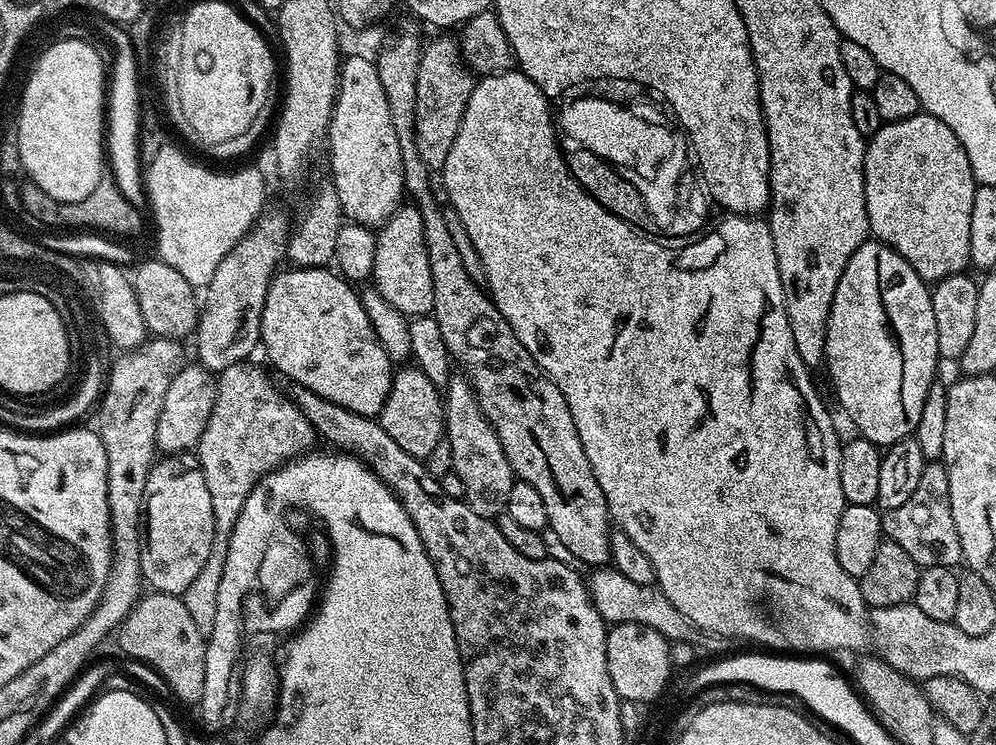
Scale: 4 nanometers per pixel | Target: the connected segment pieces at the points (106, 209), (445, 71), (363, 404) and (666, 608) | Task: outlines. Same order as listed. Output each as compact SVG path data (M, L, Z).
M108 174L101 178L94 190L90 190L90 194L86 194L86 198L82 198L82 202L60 202L58 198L50 198L42 186L31 182L21 183L20 207L24 212L28 211L38 223L48 228L62 228L58 230L91 230L113 238L126 238L124 236L138 235L144 228L141 209L132 205L130 198L118 190L116 181Z
M436 34L432 41L423 45L418 62L418 88L414 98L414 130L416 131L416 145L418 158L426 162L429 170L443 169L450 146L454 146L454 138L458 138L458 130L462 126L462 118L466 106L470 102L470 94L476 89L477 77L465 64L460 53L459 43L452 40L448 34Z
M328 266L286 268L277 271L273 276L266 294L266 302L262 306L260 323L262 352L264 348L269 362L282 375L294 380L292 382L295 385L314 390L314 394L354 414L379 417L387 395L390 394L394 365L386 358L386 350L382 350L374 334L374 326L370 326L370 318L366 318L366 310L362 306L357 289L352 289L355 287L349 281Z
M600 566L591 577L587 577L588 593L592 596L598 614L609 624L641 624L650 626L650 630L658 630L658 634L665 636L668 641L695 641L698 636L697 628L668 601L666 594L660 592L656 586L638 586L638 582L630 582L626 574L617 568Z

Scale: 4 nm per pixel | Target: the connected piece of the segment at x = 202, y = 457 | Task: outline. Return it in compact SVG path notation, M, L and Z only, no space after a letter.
M252 362L235 364L219 373L214 408L198 445L200 469L214 506L214 542L206 566L198 570L182 597L190 618L194 618L194 626L205 634L214 626L214 614L220 612L218 582L226 579L224 563L227 565L230 560L228 543L250 490L269 472L305 455L318 440L316 429L303 410L295 400L285 393L284 396Z

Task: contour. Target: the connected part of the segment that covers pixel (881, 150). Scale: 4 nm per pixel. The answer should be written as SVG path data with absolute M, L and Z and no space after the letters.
M921 110L902 122L887 122L867 141L864 149L864 197L871 235L893 248L926 282L964 272L971 265L970 218L974 210L976 179L958 134L938 118Z

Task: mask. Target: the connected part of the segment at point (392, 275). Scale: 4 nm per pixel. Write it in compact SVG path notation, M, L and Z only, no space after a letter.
M411 202L401 203L396 214L376 232L374 250L374 270L370 277L378 294L402 310L406 317L426 316L432 311L434 302L434 282L430 278L430 258L426 258L426 238L422 230L422 214Z

